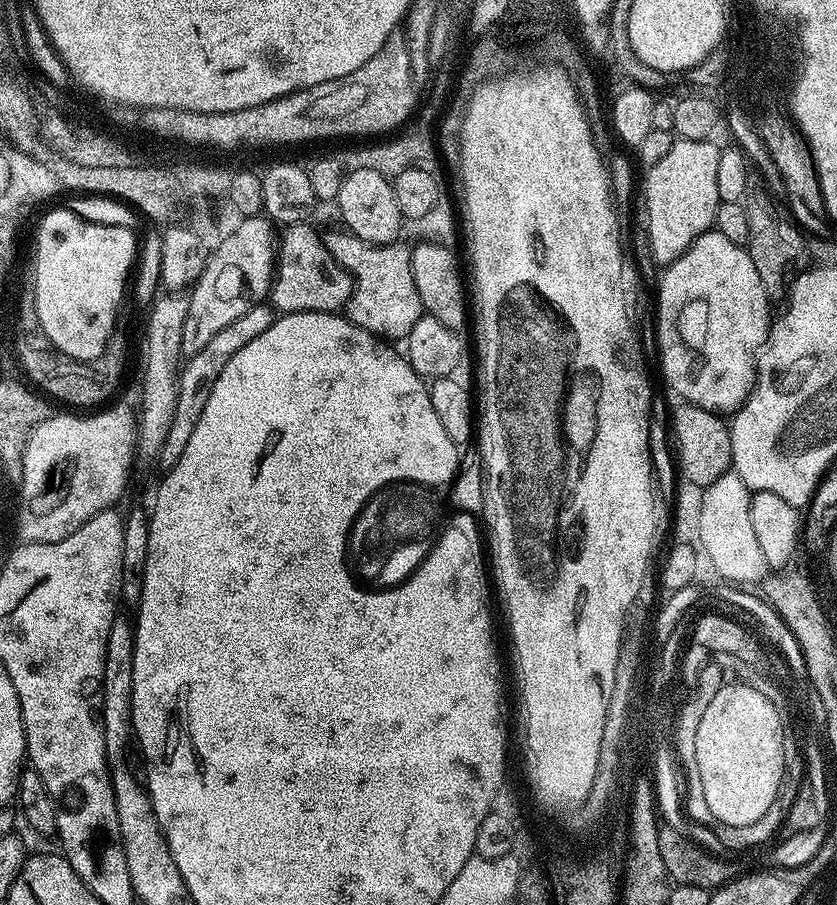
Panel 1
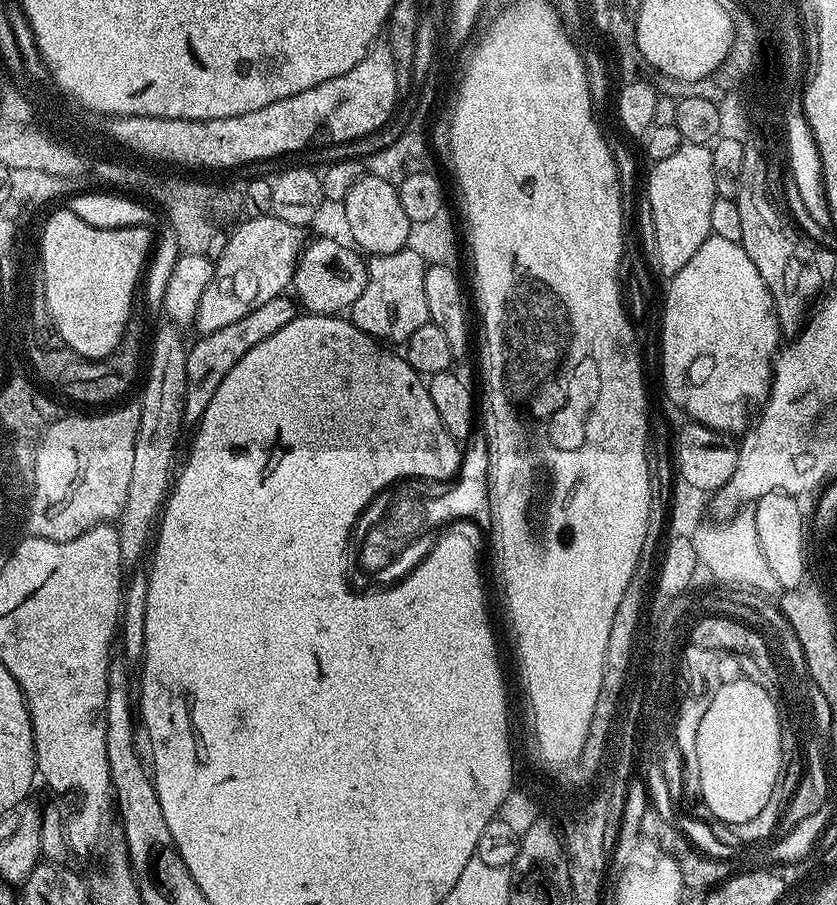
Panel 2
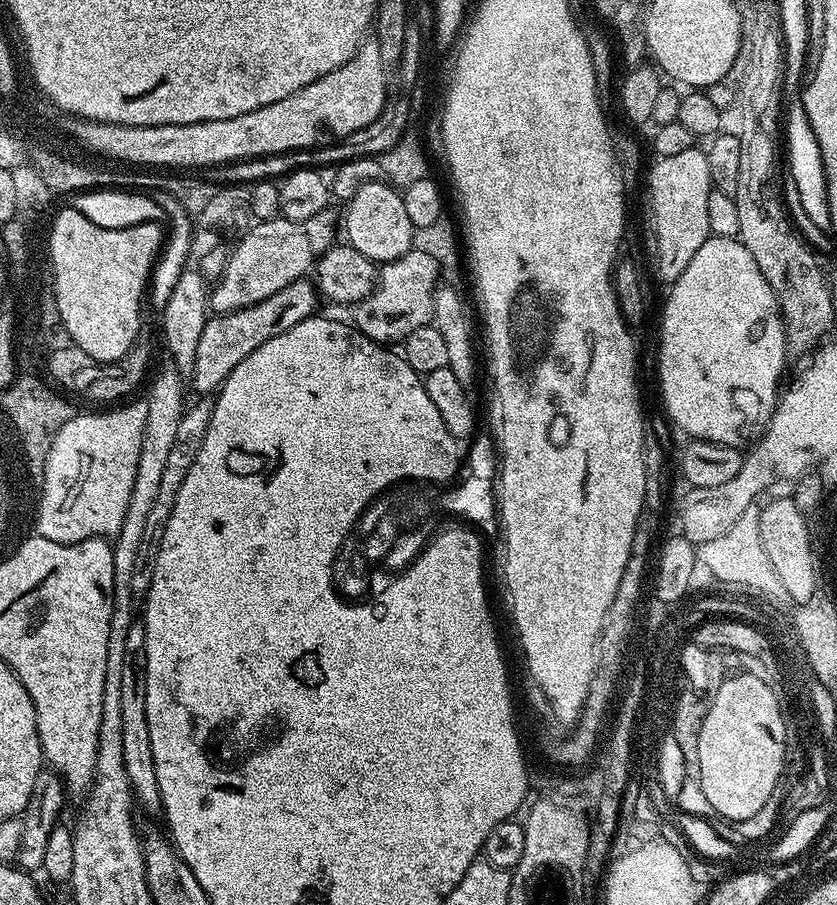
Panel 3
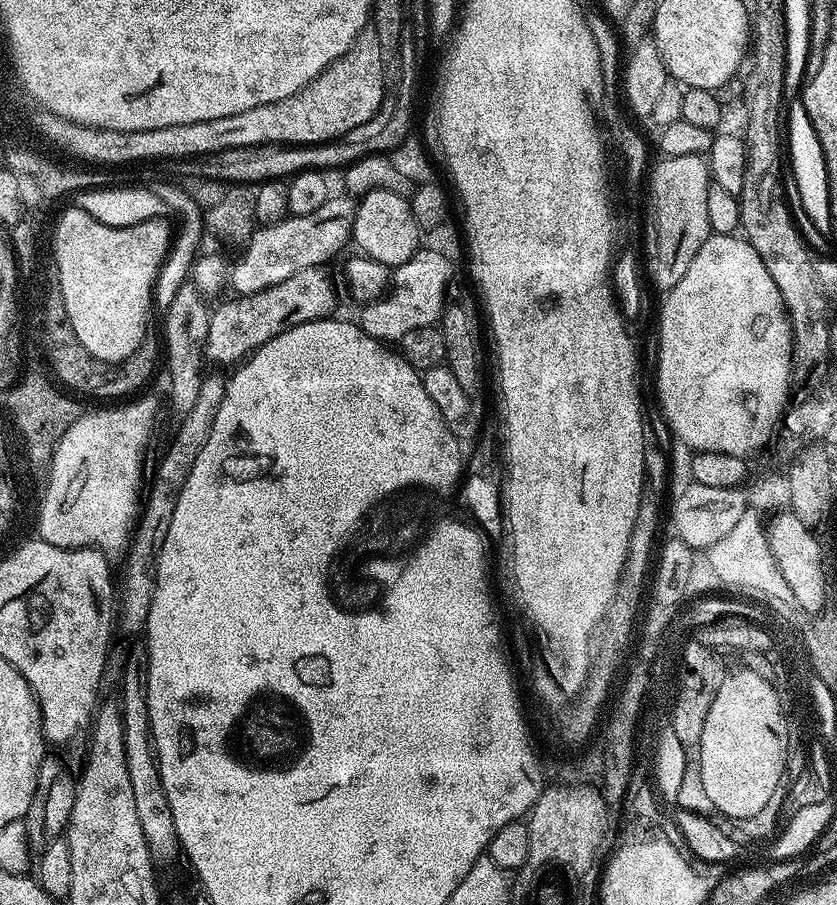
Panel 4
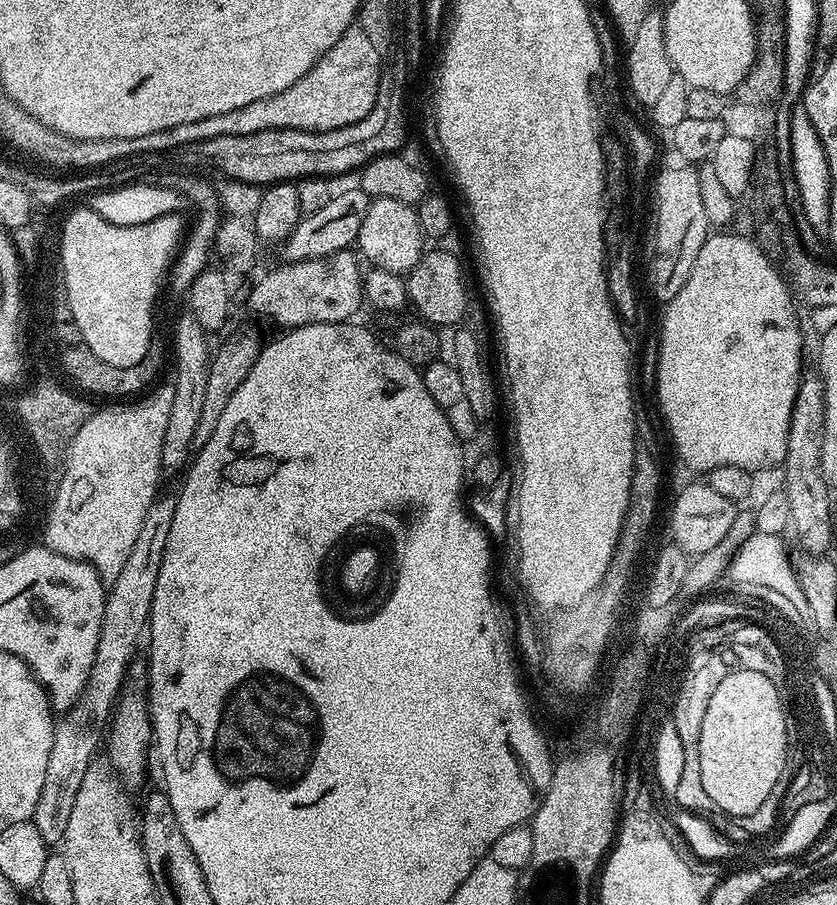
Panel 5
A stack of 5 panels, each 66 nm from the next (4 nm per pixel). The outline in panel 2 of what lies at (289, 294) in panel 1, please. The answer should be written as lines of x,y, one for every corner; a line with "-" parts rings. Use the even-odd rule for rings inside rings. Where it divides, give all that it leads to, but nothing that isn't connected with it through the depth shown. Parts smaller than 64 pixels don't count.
334,238
311,239
300,253
294,276
292,278
292,292
297,303
305,311
313,315
337,315
351,309
354,302
362,296
362,291
366,288
368,281
367,261
361,256
361,253
351,245
338,242

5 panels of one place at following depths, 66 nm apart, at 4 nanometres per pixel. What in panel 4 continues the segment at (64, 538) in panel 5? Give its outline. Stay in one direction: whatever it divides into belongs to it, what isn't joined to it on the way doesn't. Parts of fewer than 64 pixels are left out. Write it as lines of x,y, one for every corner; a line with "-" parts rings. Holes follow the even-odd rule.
153,395
149,400
133,399
131,402
124,402
121,408
116,406
100,406
95,409
92,416
80,419
80,424
74,425
71,432
64,435
64,444
60,444
58,452
56,471
57,476
51,482
48,493
48,504
42,506
42,532
39,536
48,536
48,542
59,548
99,548
105,554
112,552
123,553
127,549
138,519
138,513
142,507
142,488
140,492
140,479
144,476
144,455
148,452
148,443
152,440
152,431
156,428
156,407
158,400

